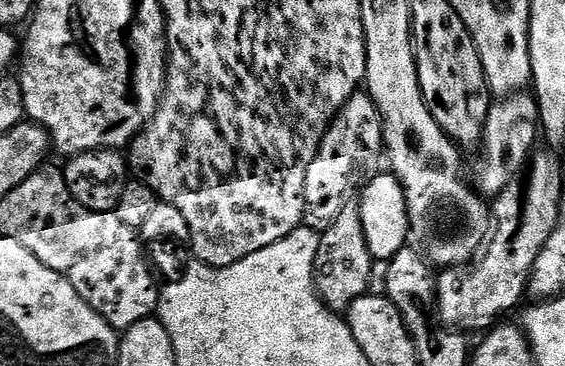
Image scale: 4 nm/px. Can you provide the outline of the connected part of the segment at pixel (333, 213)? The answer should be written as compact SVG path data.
M356 92L327 127L327 135L321 140L317 156L305 174L305 208L303 225L320 232L327 230L345 212L347 193L351 190L351 181L359 170L359 162L367 158L370 146L379 146L383 140L383 119L378 108L365 92Z

